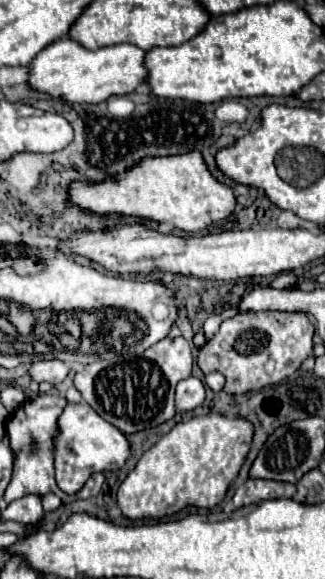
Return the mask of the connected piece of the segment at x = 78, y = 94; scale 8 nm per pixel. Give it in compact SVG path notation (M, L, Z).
M68 36L48 44L28 64L28 86L52 98L62 98L76 104L98 104L110 96L134 92L136 84L146 82L144 50L134 44L116 44L98 50L86 50Z

